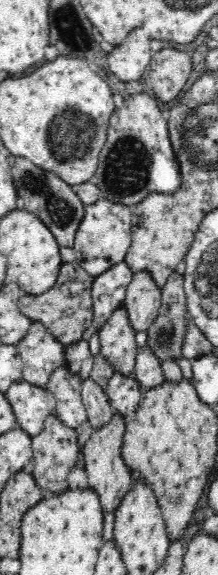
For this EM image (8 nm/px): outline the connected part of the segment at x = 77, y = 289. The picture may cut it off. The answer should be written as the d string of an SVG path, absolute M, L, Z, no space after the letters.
M62 263L54 287L40 295L26 294L18 301L19 310L33 322L40 322L60 343L65 346L82 339L82 333L91 327L93 320L91 276L78 263Z

